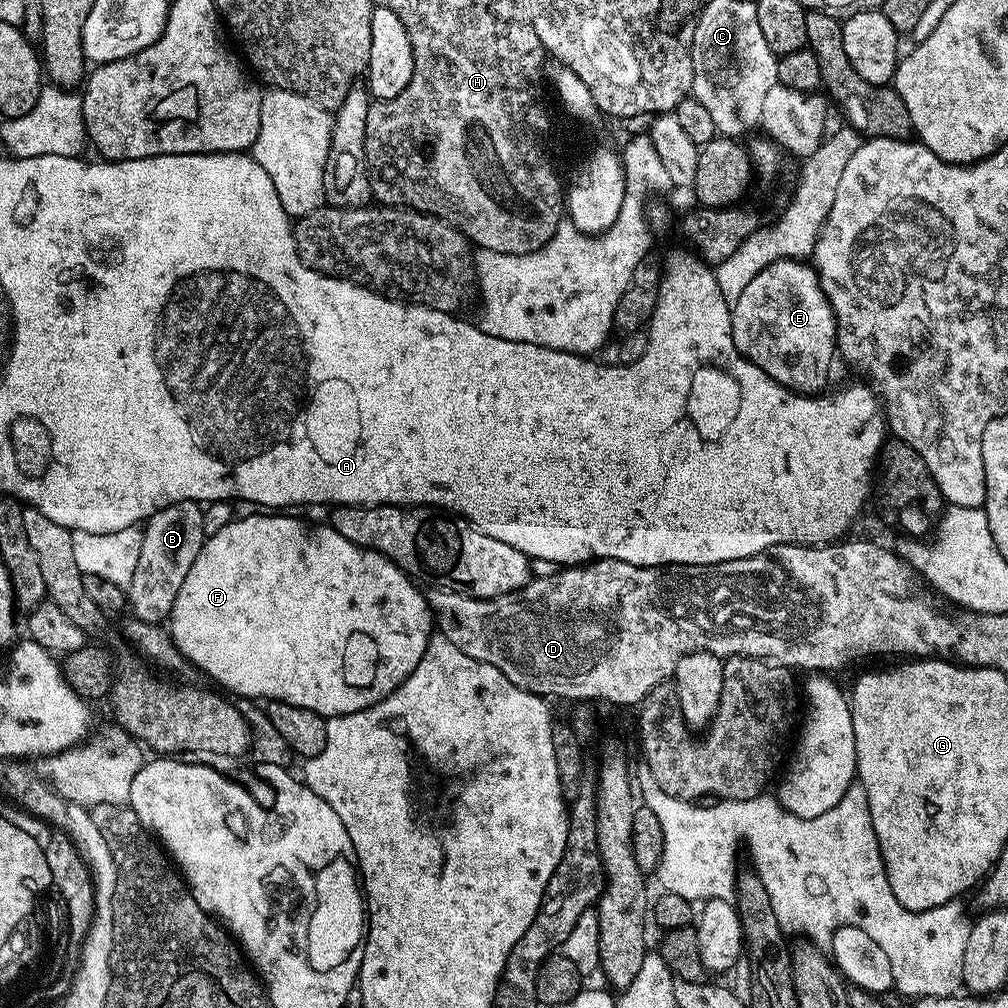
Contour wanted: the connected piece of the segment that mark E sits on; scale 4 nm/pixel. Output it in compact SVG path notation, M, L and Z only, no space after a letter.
M785 258L768 264L750 282L746 290L731 301L732 337L734 346L754 366L758 366L770 378L793 390L820 390L832 368L832 359L837 359L836 315L820 289L820 277L815 267L800 258Z

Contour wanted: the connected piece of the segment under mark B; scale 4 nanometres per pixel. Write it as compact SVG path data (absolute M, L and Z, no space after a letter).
M194 500L171 504L154 513L142 531L137 569L126 588L127 603L135 619L160 624L171 617L174 598L178 598L178 590L182 590L182 582L204 545L204 508Z

